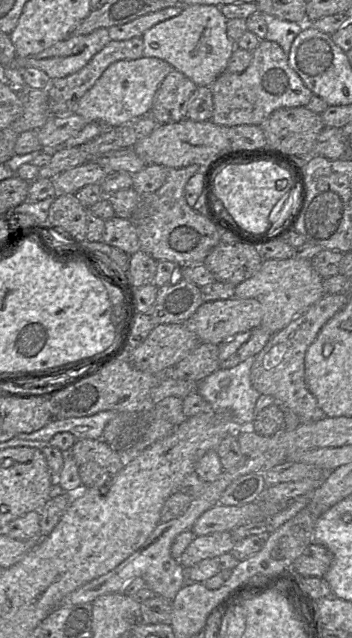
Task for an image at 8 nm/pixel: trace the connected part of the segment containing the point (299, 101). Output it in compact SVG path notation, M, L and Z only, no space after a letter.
M261 40L252 52L249 67L241 73L225 71L210 86L213 96L211 120L222 126L259 126L274 111L281 108L306 107L313 96L300 76L290 67L288 56L273 41Z

